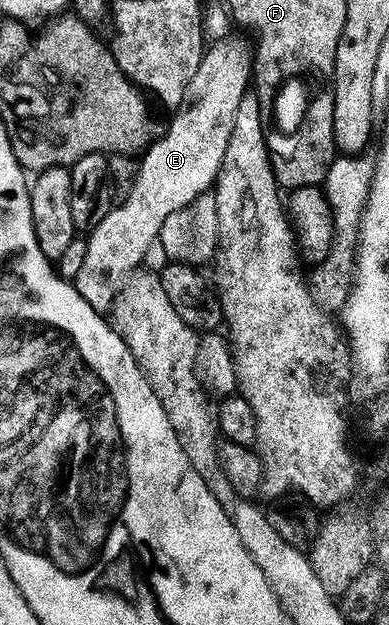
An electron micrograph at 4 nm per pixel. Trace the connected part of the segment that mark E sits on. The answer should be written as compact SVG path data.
M229 36L218 46L211 60L220 64L220 68L207 68L206 61L199 62L166 132L158 135L142 153L128 194L88 233L87 255L75 277L75 285L99 312L108 311L121 282L158 241L167 216L186 209L215 183L237 108L251 84L253 57L250 43L243 38Z

